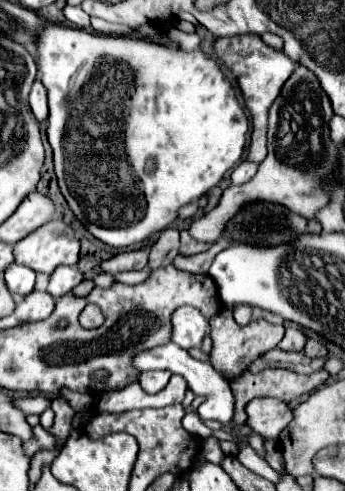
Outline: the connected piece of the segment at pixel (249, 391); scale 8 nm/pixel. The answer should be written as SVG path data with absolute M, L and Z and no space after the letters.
M269 368L269 370L263 370L259 374L245 372L237 380L233 380L233 384L231 384L231 390L235 396L235 418L233 418L233 422L235 424L247 422L245 406L253 398L277 396L285 402L291 402L291 400L295 400L303 394L309 394L309 392L317 390L319 386L323 386L327 382L327 378L329 378L329 374L325 370L313 372L309 376L295 374L289 370L279 370L279 368Z

